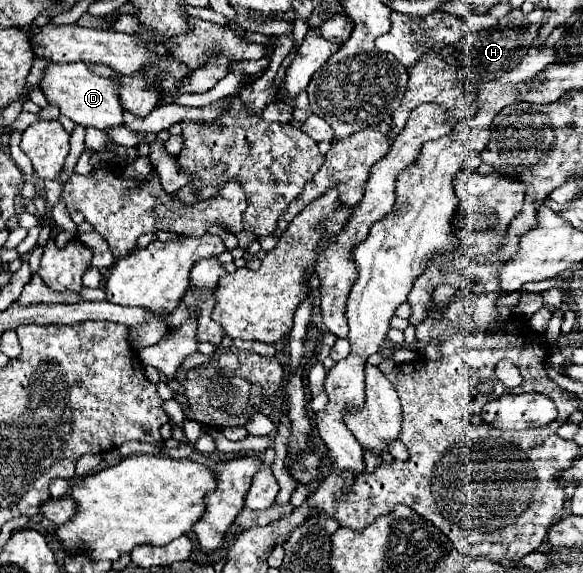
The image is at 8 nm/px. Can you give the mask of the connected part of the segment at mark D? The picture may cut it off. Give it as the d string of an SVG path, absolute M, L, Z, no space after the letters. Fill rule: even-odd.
M51 63L39 87L45 93L47 101L59 107L61 115L69 117L71 121L79 125L95 127L95 129L111 129L111 127L123 125L125 109L119 99L119 79L117 77L99 77L91 73L83 63L67 63L67 65Z

